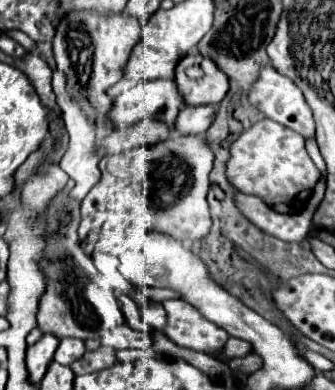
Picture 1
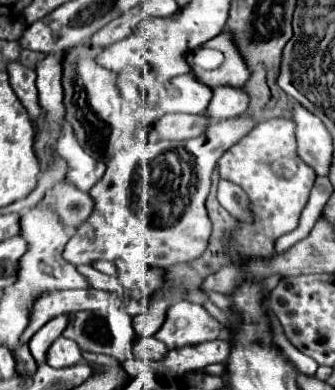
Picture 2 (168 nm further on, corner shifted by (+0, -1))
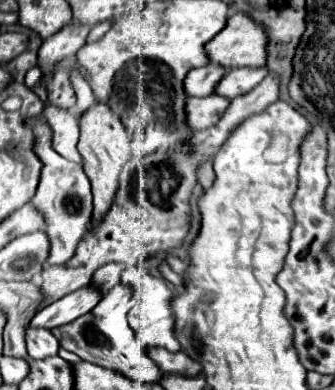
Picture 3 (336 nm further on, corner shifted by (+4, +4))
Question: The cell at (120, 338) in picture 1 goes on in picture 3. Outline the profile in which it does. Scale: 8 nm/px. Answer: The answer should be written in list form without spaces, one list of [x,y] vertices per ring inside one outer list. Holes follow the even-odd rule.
[[[149,348],[149,356],[151,360],[155,360],[155,364],[159,366],[161,372],[181,372],[181,374],[197,374],[201,372],[199,364],[195,364],[195,360],[191,360],[185,352],[167,352],[163,348]]]

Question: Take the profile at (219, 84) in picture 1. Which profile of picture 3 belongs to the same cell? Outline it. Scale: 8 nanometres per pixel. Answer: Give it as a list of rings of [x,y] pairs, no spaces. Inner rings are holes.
[[[233,14],[227,18],[227,26],[207,42],[205,52],[211,62],[223,64],[225,68],[243,68],[243,66],[261,68],[265,64],[265,44],[267,44],[265,32],[257,22],[253,22],[245,14]]]

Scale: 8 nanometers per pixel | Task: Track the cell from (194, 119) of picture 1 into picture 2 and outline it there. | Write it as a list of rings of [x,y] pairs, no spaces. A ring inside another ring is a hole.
[[[219,85],[215,87],[211,105],[207,107],[207,115],[211,119],[221,119],[221,117],[237,117],[245,113],[249,105],[249,93],[245,87],[229,87],[229,85]]]

